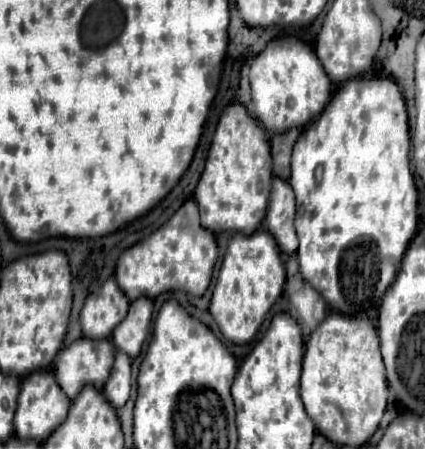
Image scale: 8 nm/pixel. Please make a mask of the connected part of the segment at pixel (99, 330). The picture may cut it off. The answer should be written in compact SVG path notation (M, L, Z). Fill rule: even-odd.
M109 278L99 292L91 294L81 310L81 328L87 338L111 338L115 326L125 318L129 310L129 300L117 286L113 278Z

